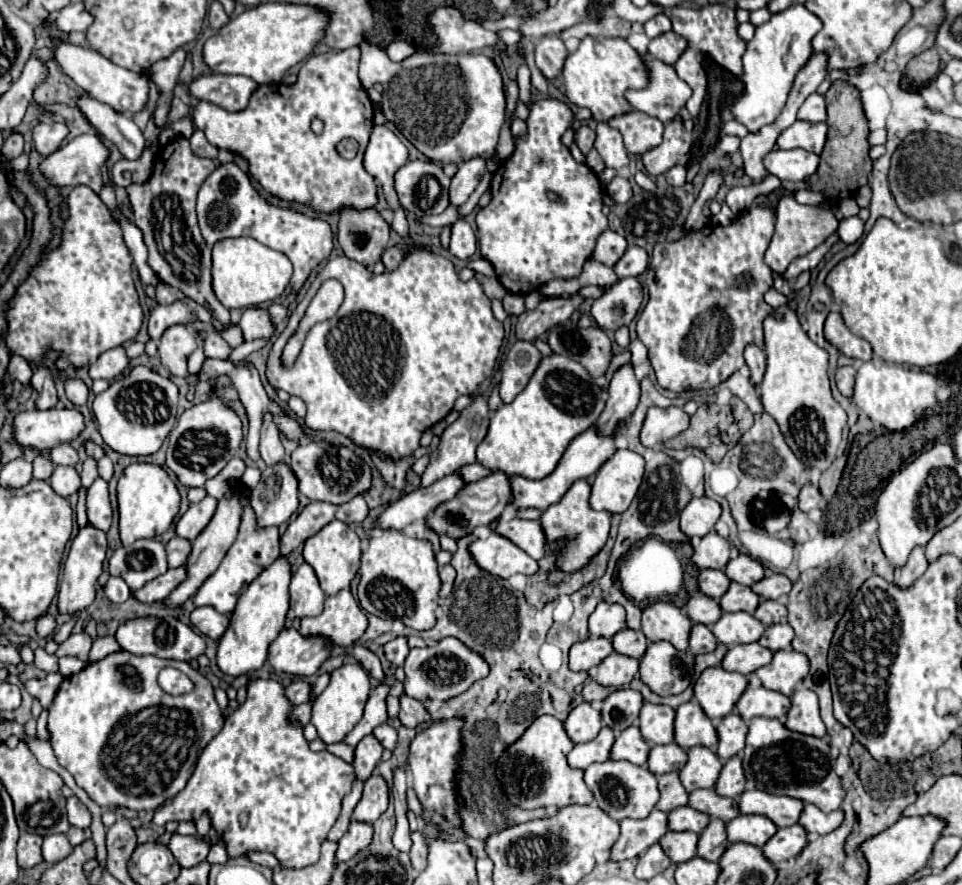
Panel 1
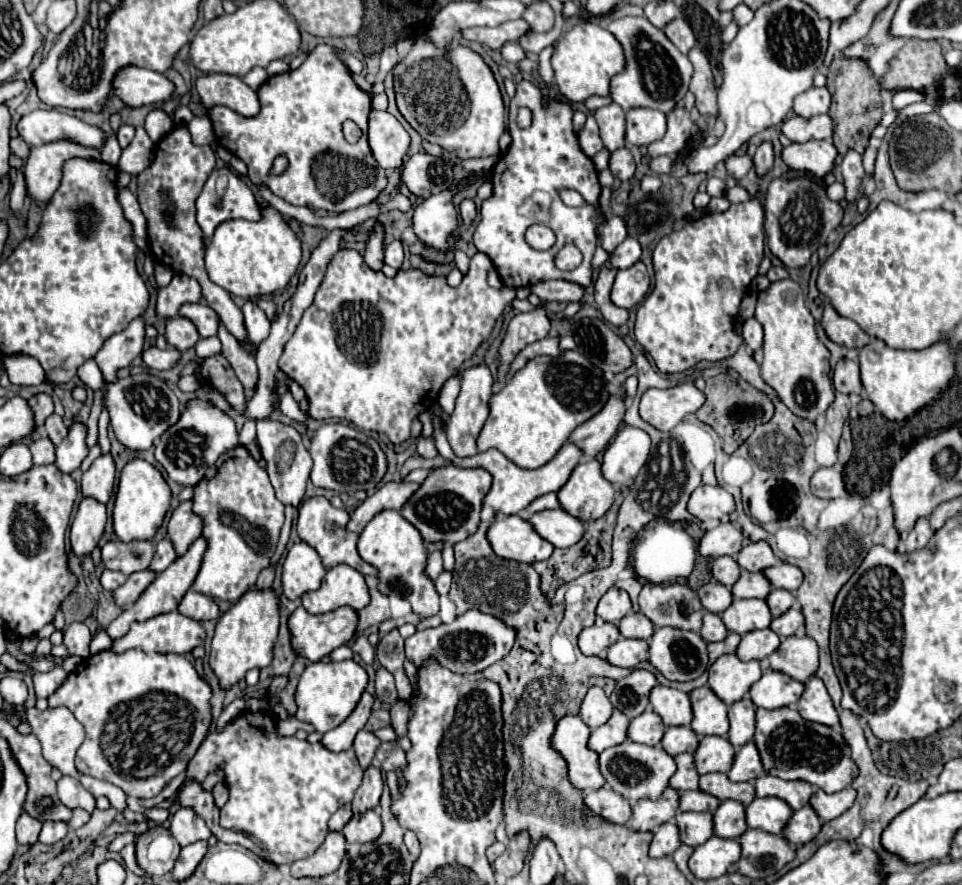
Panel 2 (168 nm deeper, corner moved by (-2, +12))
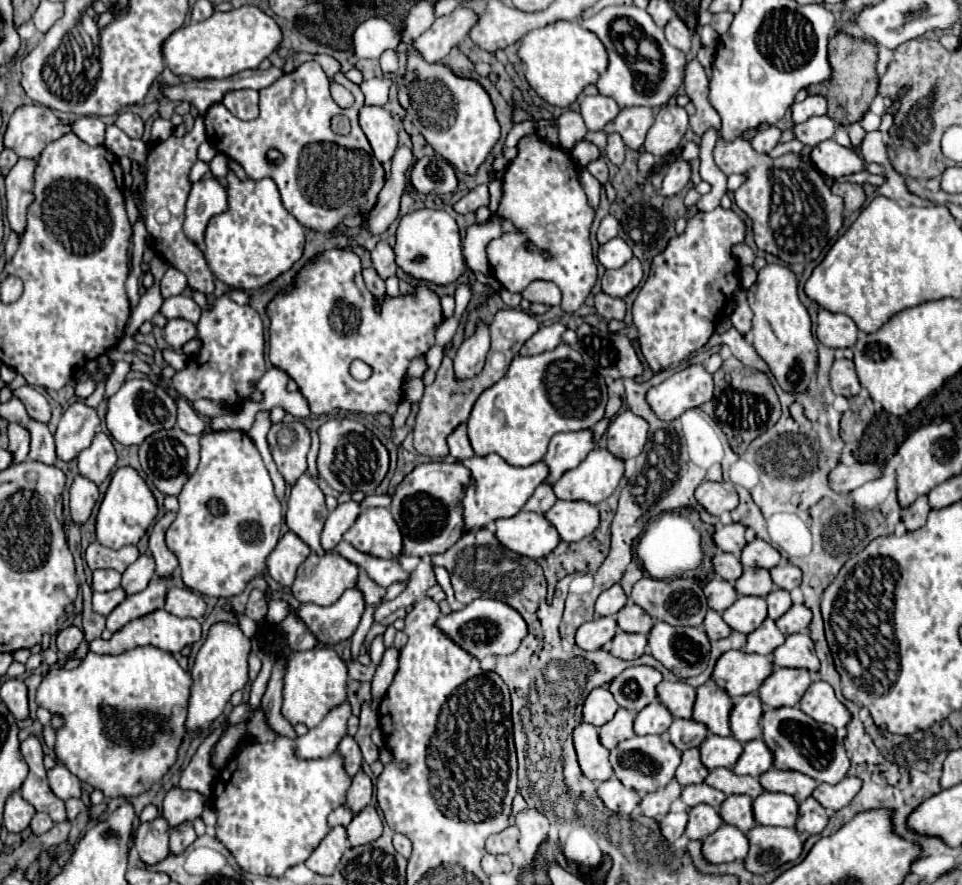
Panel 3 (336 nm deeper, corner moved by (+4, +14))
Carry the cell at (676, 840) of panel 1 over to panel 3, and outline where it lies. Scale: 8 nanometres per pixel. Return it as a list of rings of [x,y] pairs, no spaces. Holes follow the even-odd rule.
[[[697,804],[689,810],[689,824],[685,836],[689,840],[703,840],[723,824],[719,812],[709,804]]]

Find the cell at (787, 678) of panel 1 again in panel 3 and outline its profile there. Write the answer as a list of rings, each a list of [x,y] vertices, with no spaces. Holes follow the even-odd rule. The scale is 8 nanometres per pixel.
[[[791,634],[779,648],[773,650],[773,664],[785,668],[805,668],[811,672],[819,670],[819,660],[815,656],[815,646],[809,634]]]

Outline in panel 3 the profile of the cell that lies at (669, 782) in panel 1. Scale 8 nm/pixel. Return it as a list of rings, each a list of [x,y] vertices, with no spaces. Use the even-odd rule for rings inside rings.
[[[689,748],[683,752],[681,756],[681,764],[675,772],[675,780],[681,786],[689,786],[689,784],[701,784],[707,778],[709,770],[701,764],[699,760],[699,748]]]

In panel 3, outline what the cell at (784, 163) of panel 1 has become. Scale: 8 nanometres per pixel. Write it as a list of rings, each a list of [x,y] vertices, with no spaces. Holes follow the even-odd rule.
[[[825,140],[811,150],[811,162],[817,170],[829,178],[839,178],[865,168],[855,150],[839,146],[835,140]]]

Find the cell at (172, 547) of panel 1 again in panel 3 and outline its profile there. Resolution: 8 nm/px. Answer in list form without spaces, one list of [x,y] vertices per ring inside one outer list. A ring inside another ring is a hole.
[[[141,554],[125,572],[123,572],[123,590],[127,594],[135,594],[147,588],[149,580],[155,576],[155,564],[153,564],[153,556],[149,554]]]

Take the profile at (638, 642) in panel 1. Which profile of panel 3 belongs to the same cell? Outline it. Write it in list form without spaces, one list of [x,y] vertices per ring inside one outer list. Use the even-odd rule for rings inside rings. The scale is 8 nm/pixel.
[[[629,602],[625,608],[621,608],[621,612],[617,612],[617,624],[623,632],[639,632],[639,634],[649,634],[649,630],[653,628],[653,620],[651,616],[639,608],[637,604]]]

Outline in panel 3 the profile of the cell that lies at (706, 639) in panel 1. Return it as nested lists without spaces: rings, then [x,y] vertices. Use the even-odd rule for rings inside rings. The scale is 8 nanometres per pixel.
[[[715,610],[707,612],[703,628],[705,628],[709,640],[721,640],[721,638],[725,638],[725,636],[731,634],[731,628],[725,624],[725,620],[721,618],[721,614],[715,612]]]

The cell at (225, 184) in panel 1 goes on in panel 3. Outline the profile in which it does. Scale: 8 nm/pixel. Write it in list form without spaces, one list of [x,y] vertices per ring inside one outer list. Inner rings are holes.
[[[201,178],[193,184],[187,198],[183,230],[187,238],[201,248],[201,252],[205,252],[204,235],[209,220],[227,210],[227,188],[217,178]]]

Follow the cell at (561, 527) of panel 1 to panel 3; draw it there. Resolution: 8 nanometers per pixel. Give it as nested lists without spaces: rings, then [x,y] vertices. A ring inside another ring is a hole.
[[[595,448],[573,470],[567,470],[555,484],[559,500],[585,500],[599,504],[609,498],[623,478],[623,462],[605,448]]]

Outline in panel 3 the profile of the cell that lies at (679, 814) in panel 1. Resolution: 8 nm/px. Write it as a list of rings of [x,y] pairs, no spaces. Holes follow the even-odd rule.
[[[691,784],[691,786],[685,786],[683,792],[681,792],[681,800],[693,808],[697,804],[709,804],[713,808],[719,808],[725,800],[725,794],[707,786],[707,784]]]

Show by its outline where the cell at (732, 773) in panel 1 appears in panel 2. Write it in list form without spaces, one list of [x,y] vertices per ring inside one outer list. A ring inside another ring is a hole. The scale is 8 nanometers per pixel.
[[[751,740],[735,754],[733,766],[731,766],[727,776],[733,782],[749,782],[749,780],[755,780],[761,772],[763,772],[761,756],[759,756],[759,750],[757,750],[755,742]]]

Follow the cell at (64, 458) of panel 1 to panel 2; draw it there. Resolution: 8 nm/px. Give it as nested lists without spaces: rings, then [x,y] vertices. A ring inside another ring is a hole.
[[[51,414],[47,420],[45,420],[45,432],[47,436],[51,438],[51,442],[55,442],[55,446],[67,436],[67,426],[63,422],[63,418],[59,414]]]

